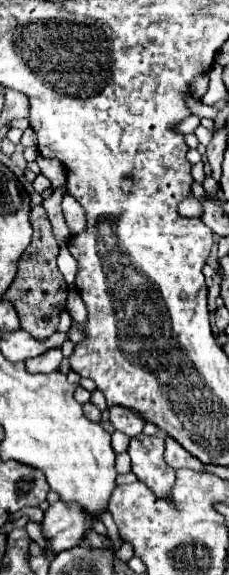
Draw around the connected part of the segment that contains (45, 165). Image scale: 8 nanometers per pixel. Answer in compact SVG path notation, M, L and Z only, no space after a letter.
M40 155L40 157L36 159L36 163L38 163L40 171L42 171L48 179L52 179L52 189L56 189L56 187L62 185L64 179L60 179L62 169L60 169L60 163L58 163L58 161L54 161L54 159L46 159L46 157Z

